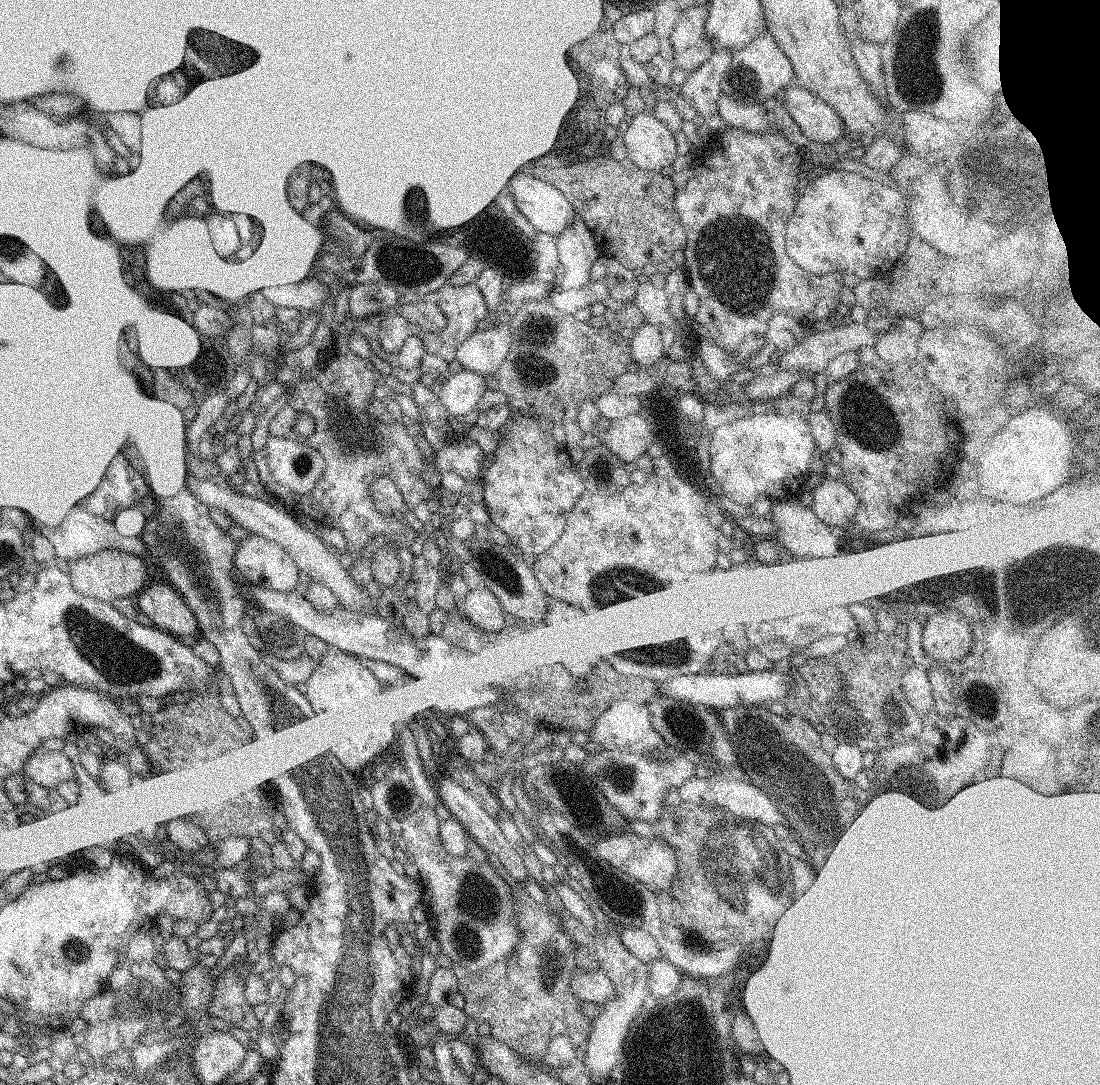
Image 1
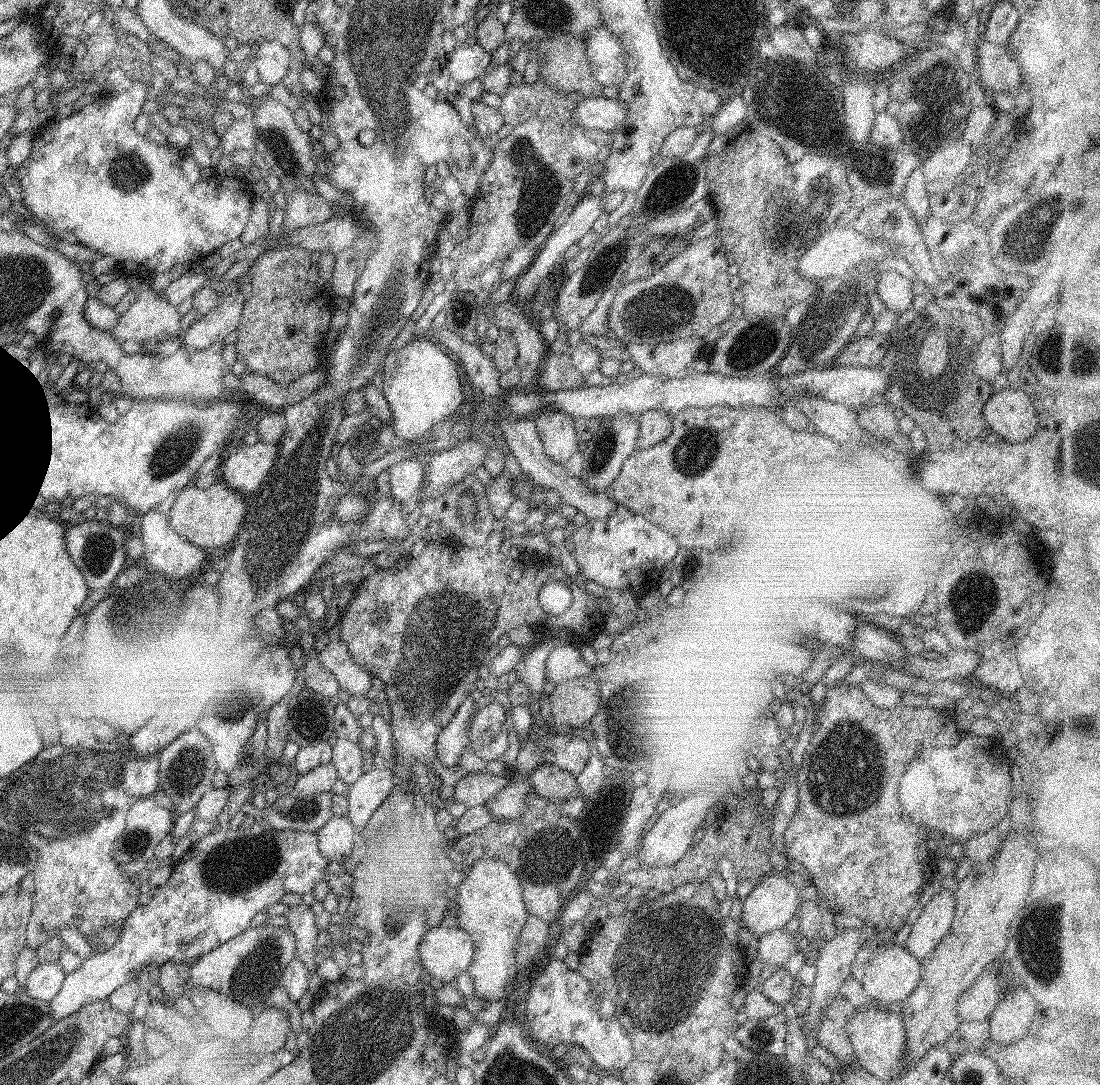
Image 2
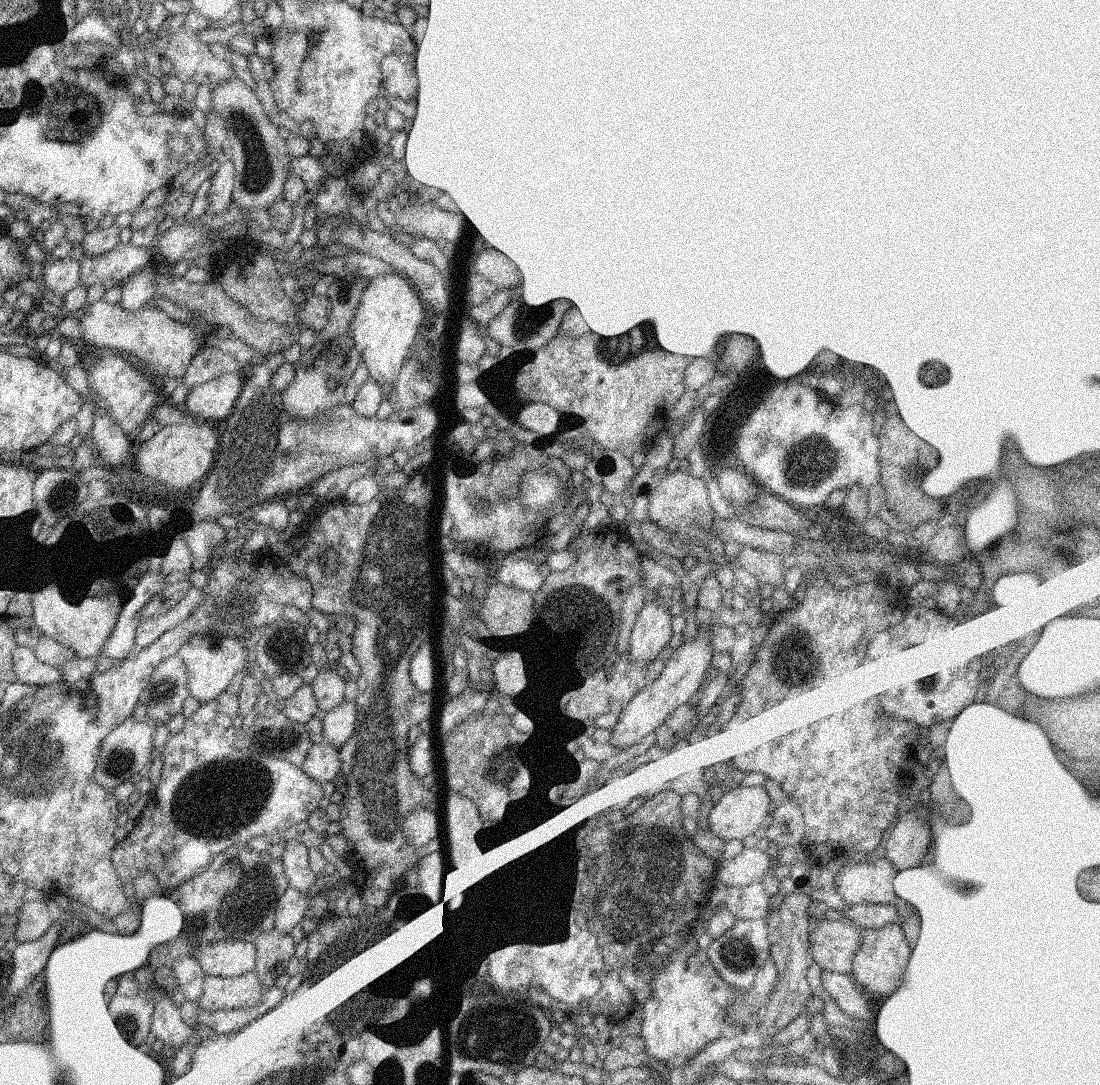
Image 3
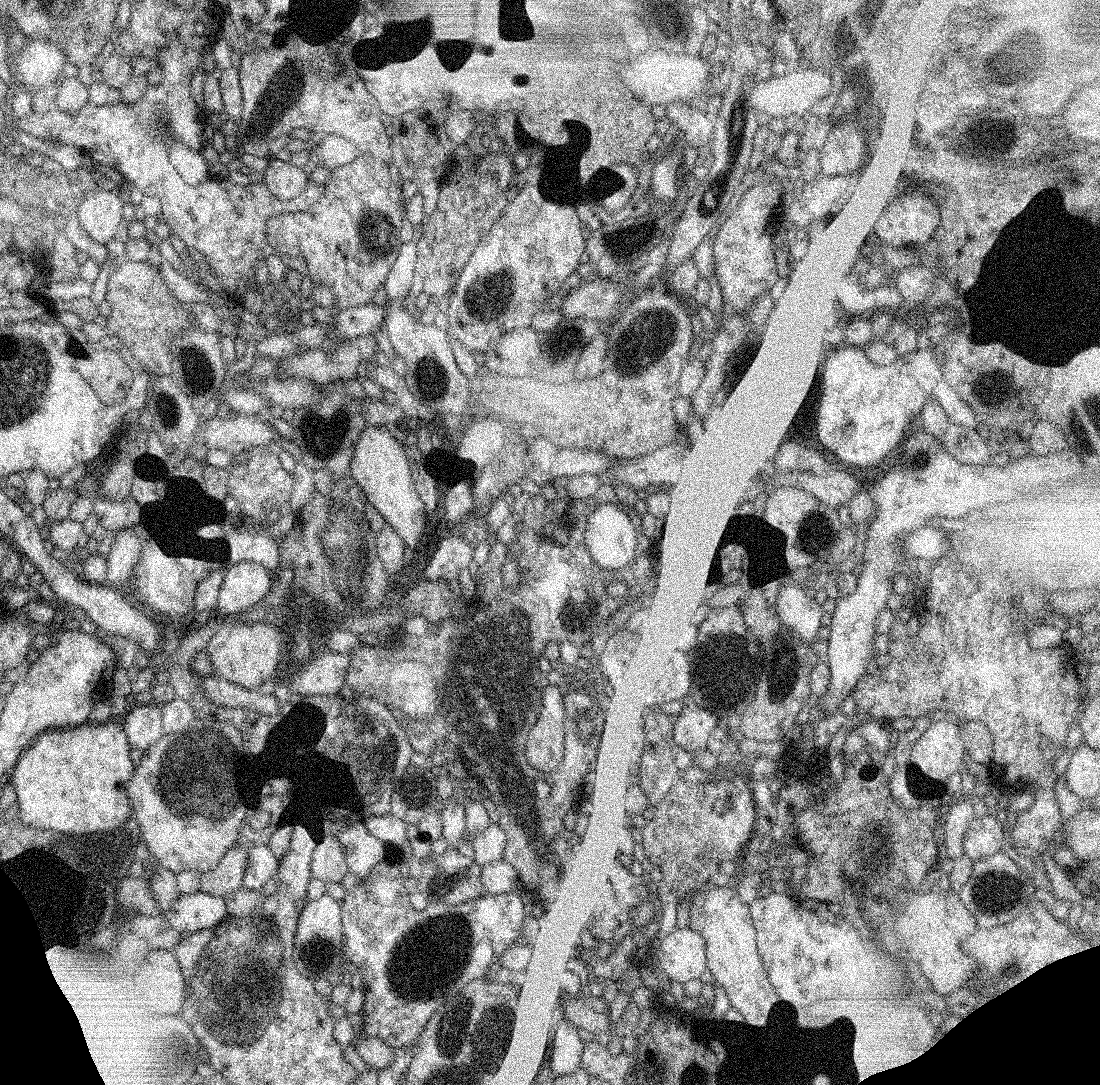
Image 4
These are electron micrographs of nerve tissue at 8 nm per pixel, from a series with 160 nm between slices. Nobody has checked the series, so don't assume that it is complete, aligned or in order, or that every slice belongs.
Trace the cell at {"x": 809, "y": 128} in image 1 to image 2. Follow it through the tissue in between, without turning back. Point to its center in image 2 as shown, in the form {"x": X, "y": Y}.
{"x": 937, "y": 913}

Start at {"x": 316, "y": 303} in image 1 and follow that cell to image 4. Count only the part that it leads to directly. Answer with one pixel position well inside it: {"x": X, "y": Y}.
{"x": 487, "y": 847}

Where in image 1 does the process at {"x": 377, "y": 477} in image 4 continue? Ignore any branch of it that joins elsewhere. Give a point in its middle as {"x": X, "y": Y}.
{"x": 345, "y": 697}

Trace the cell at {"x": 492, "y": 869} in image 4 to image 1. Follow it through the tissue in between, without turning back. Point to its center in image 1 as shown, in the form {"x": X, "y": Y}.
{"x": 219, "y": 235}

